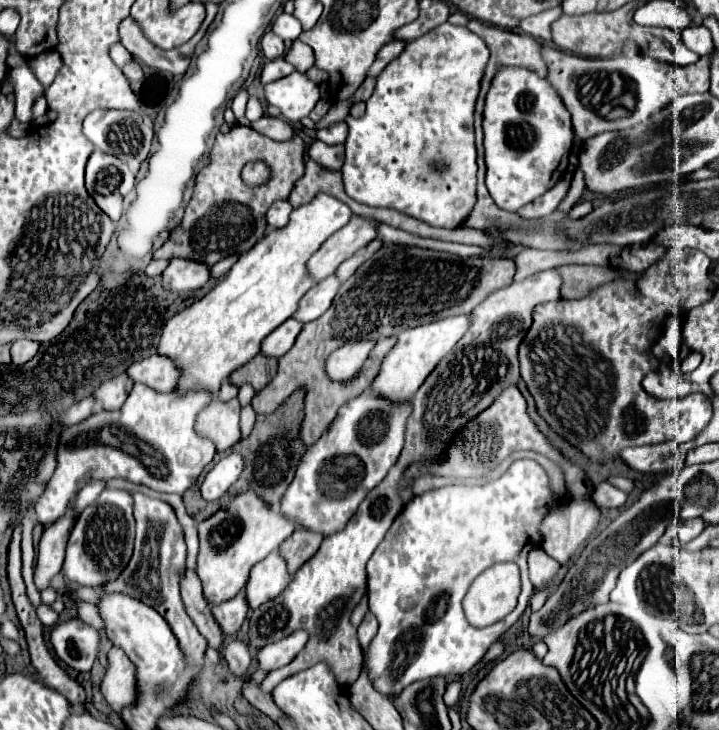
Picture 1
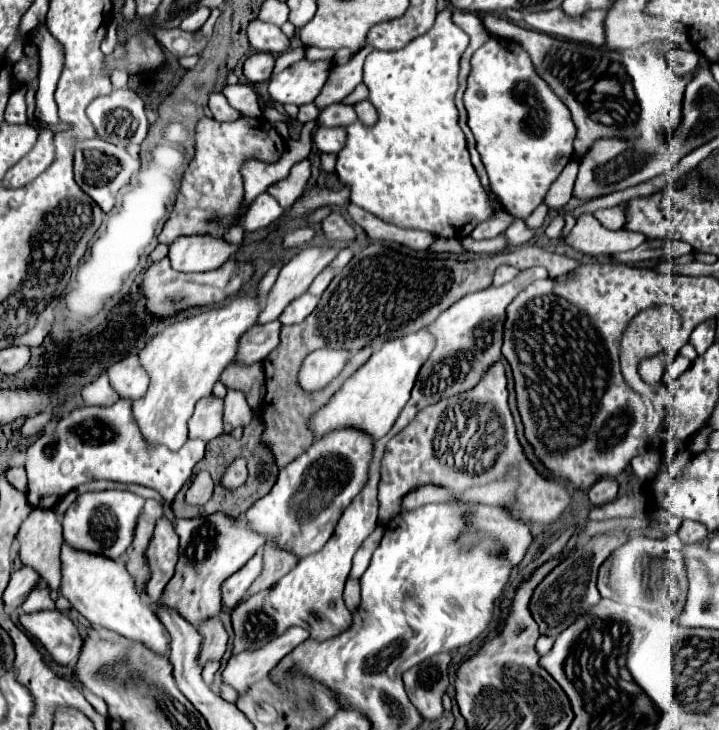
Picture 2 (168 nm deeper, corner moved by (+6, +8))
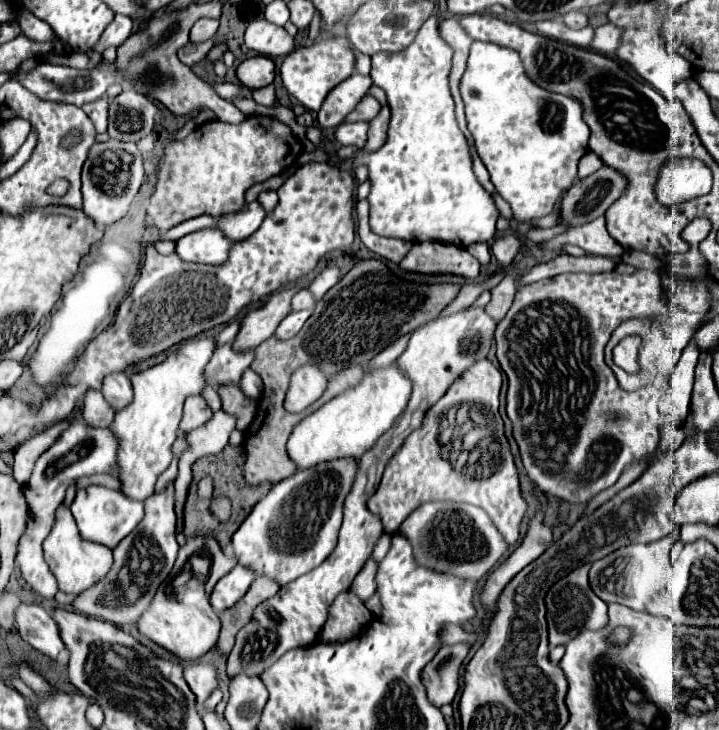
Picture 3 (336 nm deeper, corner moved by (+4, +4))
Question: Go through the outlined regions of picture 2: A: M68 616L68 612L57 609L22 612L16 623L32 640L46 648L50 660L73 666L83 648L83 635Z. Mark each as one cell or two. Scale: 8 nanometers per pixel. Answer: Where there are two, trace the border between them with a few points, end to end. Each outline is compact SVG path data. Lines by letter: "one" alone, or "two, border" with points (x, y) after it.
A: one

